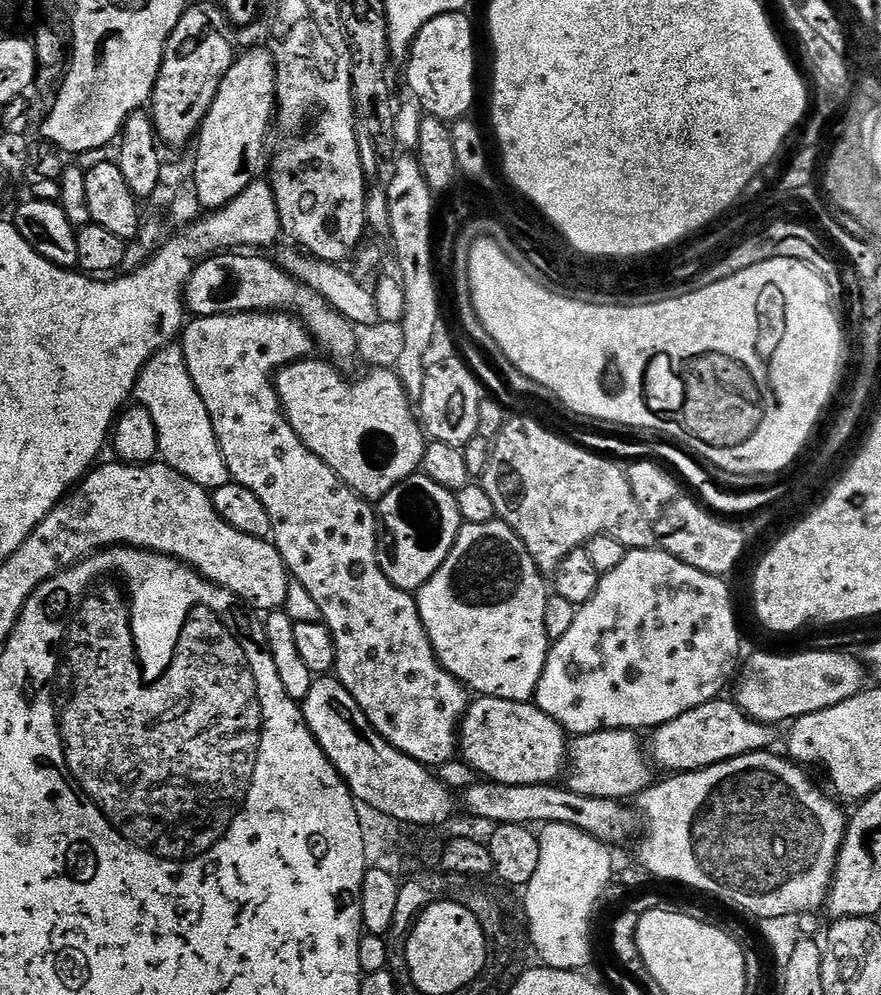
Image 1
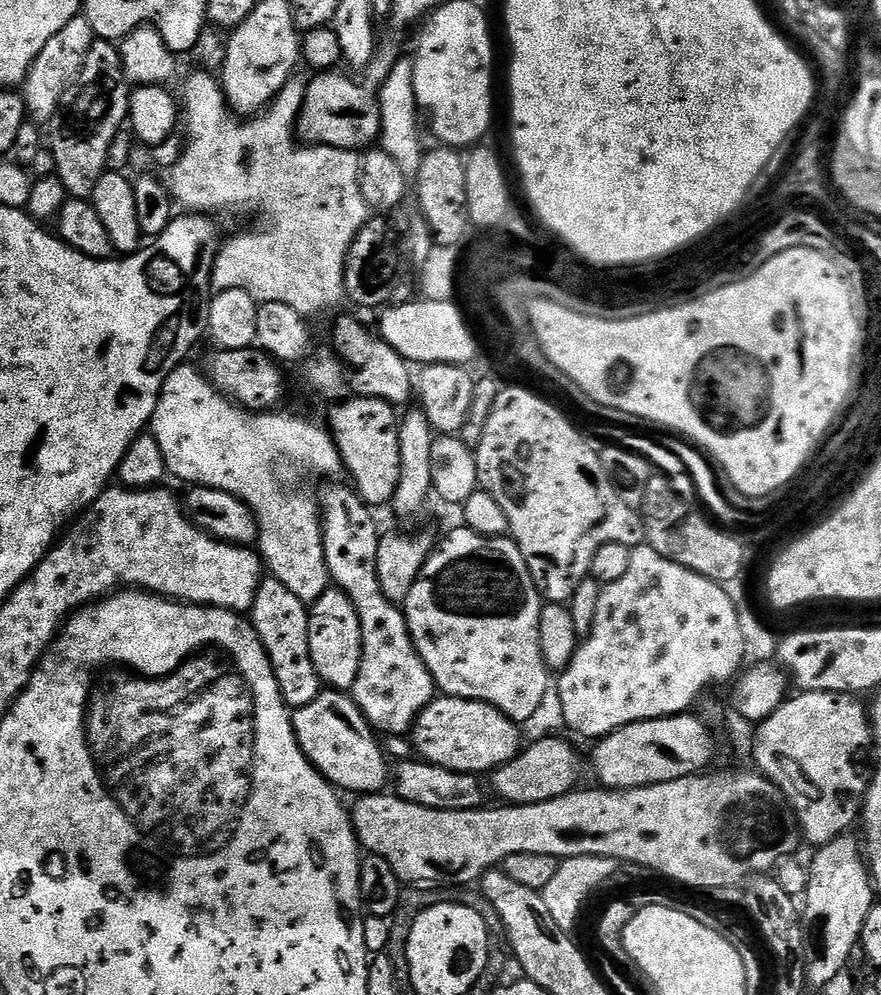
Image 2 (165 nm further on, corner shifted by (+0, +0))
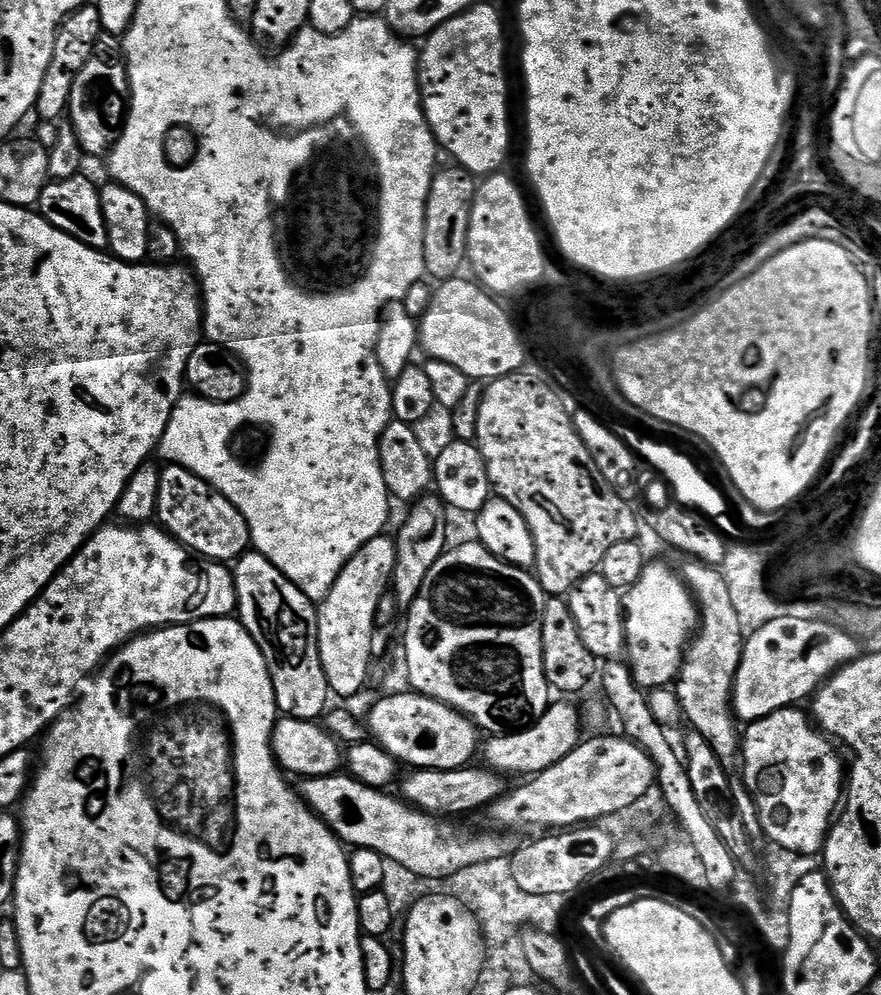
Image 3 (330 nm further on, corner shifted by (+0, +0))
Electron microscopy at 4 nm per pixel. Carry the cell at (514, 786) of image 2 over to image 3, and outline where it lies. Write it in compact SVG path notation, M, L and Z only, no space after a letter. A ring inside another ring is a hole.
M488 766L476 767L454 770L422 768L409 771L409 776L404 780L403 799L413 808L419 808L420 811L437 818L460 818L463 812L476 812L479 808L487 809L494 801L505 795L505 777Z

